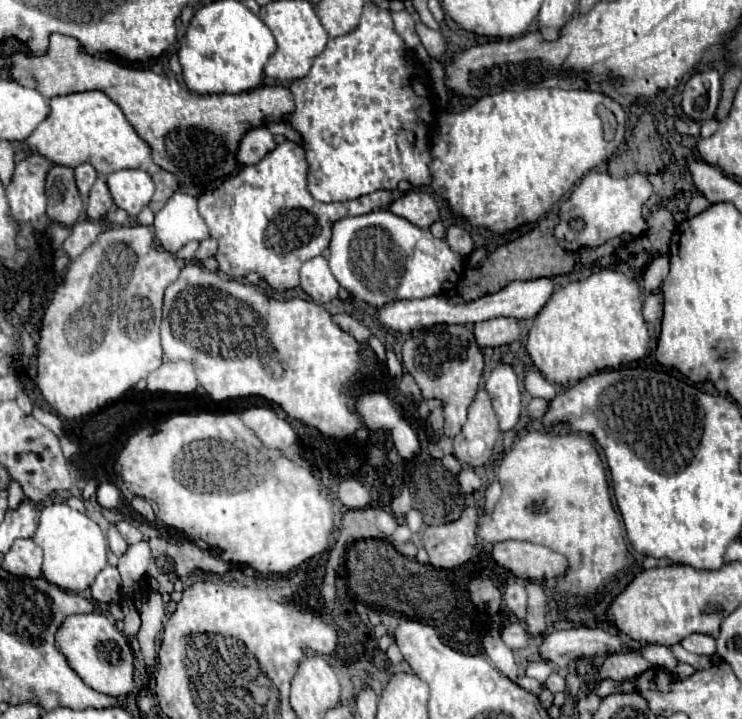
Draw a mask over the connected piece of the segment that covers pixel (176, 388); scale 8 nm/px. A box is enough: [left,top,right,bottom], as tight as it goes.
[148,362,196,394]

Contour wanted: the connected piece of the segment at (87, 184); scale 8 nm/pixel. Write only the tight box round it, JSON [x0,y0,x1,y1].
[74,162,98,200]

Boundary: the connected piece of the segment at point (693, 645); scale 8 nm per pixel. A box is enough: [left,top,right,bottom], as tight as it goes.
[680,634,716,656]

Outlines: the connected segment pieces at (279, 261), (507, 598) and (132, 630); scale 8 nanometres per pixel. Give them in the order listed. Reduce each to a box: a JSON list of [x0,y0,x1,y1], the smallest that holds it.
[[198,140,390,290],[504,582,526,620],[124,610,140,636]]

